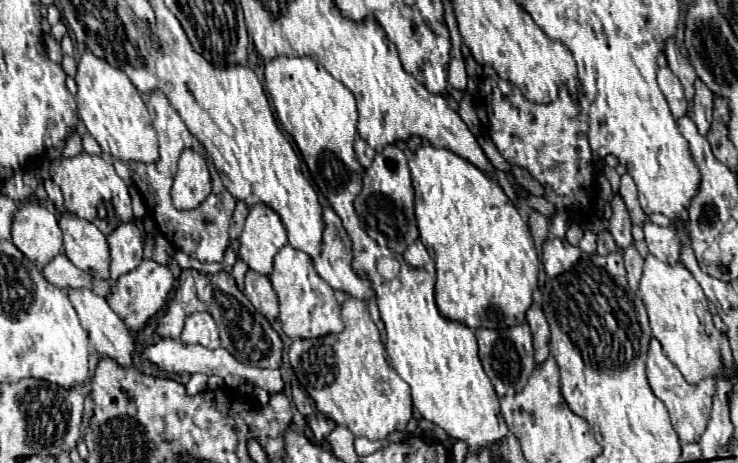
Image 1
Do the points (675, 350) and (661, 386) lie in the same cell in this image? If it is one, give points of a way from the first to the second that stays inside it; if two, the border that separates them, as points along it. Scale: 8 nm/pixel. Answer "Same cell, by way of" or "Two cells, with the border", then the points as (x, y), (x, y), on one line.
Two cells, with the border (651, 337), (656, 338), (660, 342), (664, 354), (666, 354), (670, 362), (678, 368), (688, 382), (695, 384), (708, 376), (717, 376)

